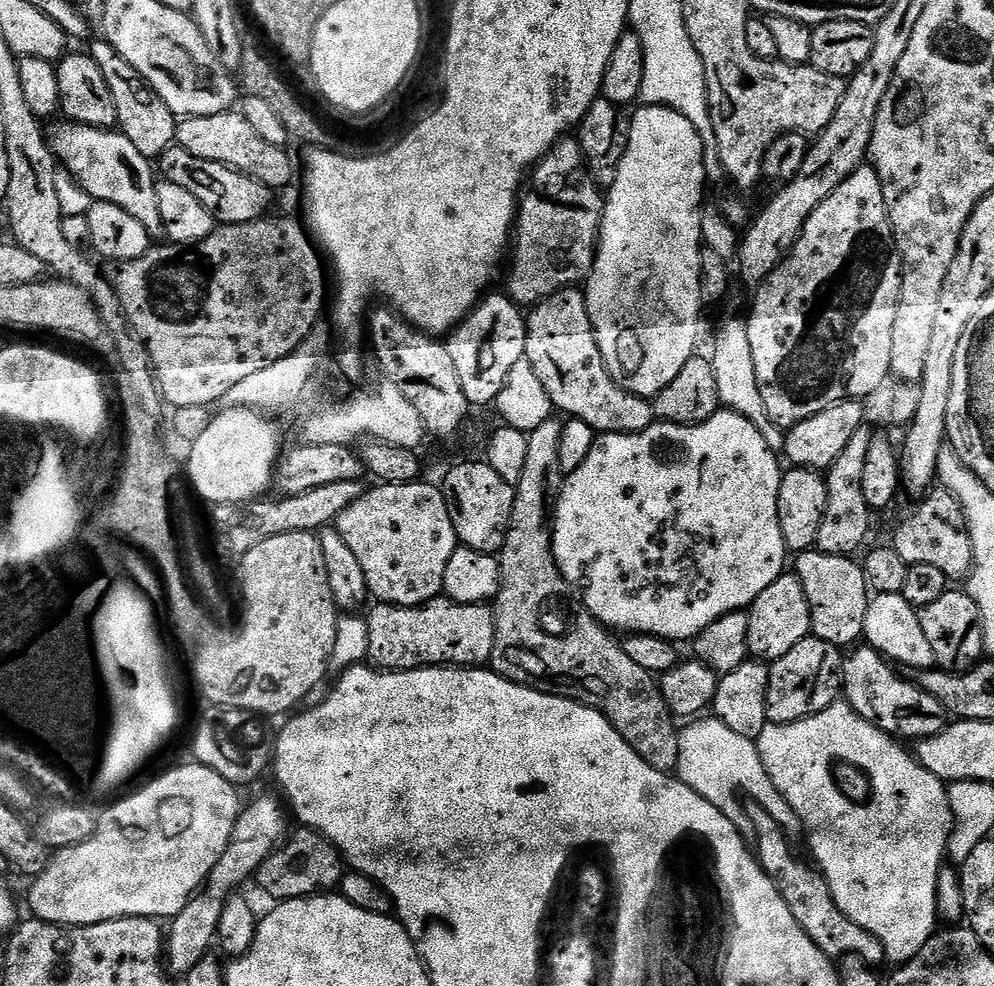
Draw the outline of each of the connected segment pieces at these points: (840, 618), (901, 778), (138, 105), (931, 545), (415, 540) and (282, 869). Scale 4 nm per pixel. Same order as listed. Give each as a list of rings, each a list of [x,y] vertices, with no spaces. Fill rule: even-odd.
[[[819,550],[801,552],[795,560],[794,575],[802,582],[802,590],[806,590],[806,602],[810,606],[811,635],[841,650],[855,645],[864,634],[870,599],[863,567],[857,561],[855,564],[852,556],[835,556]]]
[[[846,702],[832,704],[826,710],[814,714],[810,718],[802,718],[798,722],[768,724],[756,739],[756,748],[760,751],[762,766],[766,766],[766,774],[770,774],[774,786],[784,795],[786,802],[790,802],[799,827],[801,829],[804,827],[808,831],[808,848],[812,851],[813,858],[816,859],[814,861],[815,867],[824,875],[824,880],[828,883],[828,889],[838,910],[842,910],[842,914],[846,914],[846,918],[850,918],[850,922],[854,922],[854,926],[862,926],[862,930],[866,930],[870,934],[874,934],[874,938],[878,938],[884,951],[885,961],[889,965],[892,963],[892,966],[899,966],[913,960],[918,954],[918,950],[922,950],[922,946],[926,946],[928,939],[937,931],[936,891],[938,890],[938,878],[940,877],[940,869],[946,864],[948,838],[952,834],[952,807],[948,797],[948,784],[939,780],[934,774],[930,774],[930,770],[926,770],[926,766],[919,764],[915,755],[909,749],[907,752],[900,744],[903,743],[897,737],[891,736],[889,732],[884,732],[870,722],[866,722],[866,718],[859,716]],[[835,760],[841,760],[844,764],[853,764],[854,767],[861,768],[868,775],[873,792],[872,801],[869,802],[868,808],[864,808],[860,812],[859,806],[852,804],[851,798],[836,785],[836,776],[832,773],[832,763]]]
[[[103,38],[97,40],[97,44],[90,48],[90,55],[94,62],[98,62],[110,94],[114,94],[119,131],[134,142],[134,147],[140,154],[151,162],[155,161],[165,150],[176,144],[178,117],[172,113],[170,106],[166,106],[166,102],[162,102],[162,98],[158,98],[156,91],[144,81],[142,74],[138,74],[138,70],[134,70],[134,66],[130,66],[130,62],[126,62],[126,58],[118,54],[118,50],[114,50],[114,46],[110,46]]]
[[[936,486],[927,493],[926,499],[920,503],[922,504],[916,512],[905,514],[905,519],[896,530],[892,547],[907,564],[935,566],[938,570],[942,570],[942,574],[948,576],[949,581],[956,582],[960,579],[963,581],[969,575],[972,566],[972,539],[968,533],[968,523],[958,498],[954,498],[954,494],[950,494],[944,488]]]
[[[417,482],[414,484],[382,484],[369,487],[337,518],[334,528],[340,532],[343,542],[358,558],[365,575],[367,591],[381,604],[397,604],[403,608],[417,608],[437,599],[444,590],[446,562],[458,547],[454,522],[450,522],[450,510],[446,510],[446,498],[439,487]]]
[[[300,830],[300,833],[291,840],[285,839],[282,846],[268,855],[254,877],[255,883],[260,883],[260,888],[268,896],[273,896],[273,901],[302,900],[305,896],[319,896],[339,889],[340,881],[344,879],[346,865],[340,851],[333,846],[324,836],[315,830]]]

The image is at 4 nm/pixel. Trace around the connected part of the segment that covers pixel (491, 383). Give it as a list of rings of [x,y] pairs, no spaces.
[[[504,294],[485,295],[452,329],[446,343],[469,405],[495,405],[498,394],[502,394],[502,386],[506,386],[506,374],[510,374],[519,360],[525,359],[527,337],[528,321],[521,305]]]

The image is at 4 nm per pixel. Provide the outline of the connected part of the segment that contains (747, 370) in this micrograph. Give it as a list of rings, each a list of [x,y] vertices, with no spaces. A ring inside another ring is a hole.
[[[741,317],[726,321],[710,351],[712,369],[718,378],[718,398],[727,411],[742,414],[742,418],[754,422],[769,446],[780,450],[783,449],[786,432],[772,421],[770,414],[766,414],[766,402],[762,402],[762,394],[758,390],[758,374],[754,374],[754,353],[750,349],[747,321]]]

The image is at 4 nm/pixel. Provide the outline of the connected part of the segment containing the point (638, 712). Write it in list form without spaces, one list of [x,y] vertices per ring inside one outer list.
[[[553,418],[542,422],[538,430],[528,433],[530,446],[526,450],[526,467],[522,469],[522,478],[514,485],[516,497],[512,521],[498,553],[500,593],[494,601],[496,637],[490,668],[515,684],[526,684],[557,696],[567,696],[578,704],[598,710],[647,764],[654,766],[654,770],[672,774],[678,766],[680,734],[677,721],[662,698],[657,677],[638,666],[638,662],[632,661],[623,643],[619,639],[615,640],[612,637],[615,635],[588,613],[588,607],[572,585],[564,581],[552,553],[554,501],[560,495],[562,483],[560,439],[564,424],[558,420]]]

